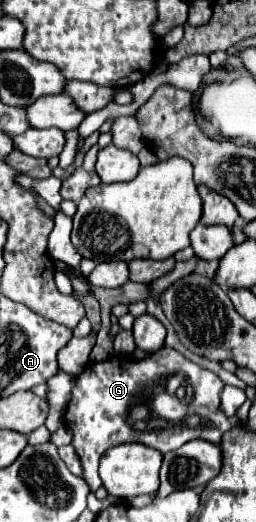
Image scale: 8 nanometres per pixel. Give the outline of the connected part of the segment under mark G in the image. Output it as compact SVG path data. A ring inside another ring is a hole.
M163 347L143 361L135 359L133 355L119 355L119 357L111 357L109 361L89 363L85 371L75 379L75 385L71 389L71 399L65 411L65 423L73 429L73 447L81 459L85 481L89 483L91 493L95 493L101 487L101 479L97 473L99 457L115 445L137 441L155 447L161 453L175 451L177 447L193 439L205 439L219 445L223 433L233 429L231 419L221 411L223 387L225 383L215 373L195 365L193 361L185 359L181 353L177 353L171 347ZM171 377L181 377L181 383L175 389L175 393L167 391L167 383Z

